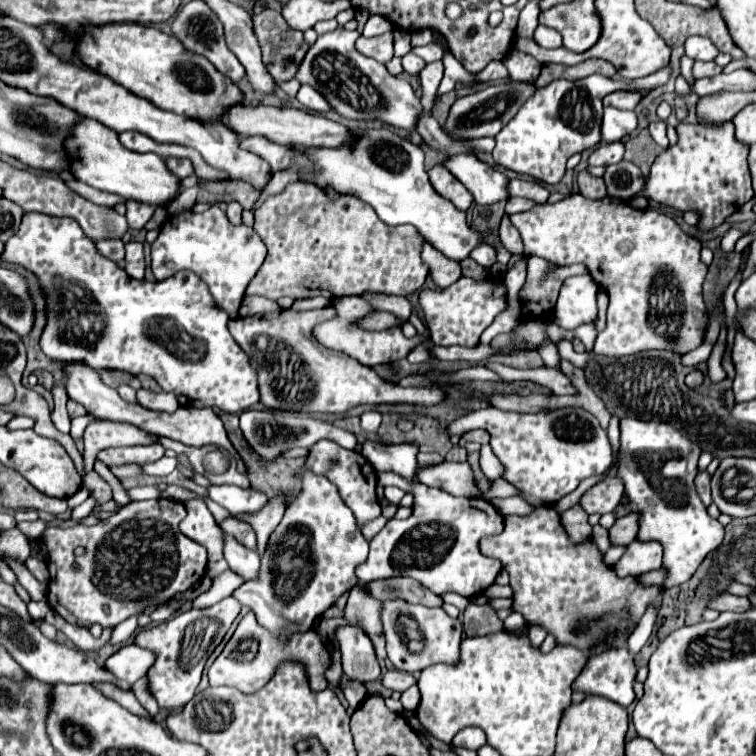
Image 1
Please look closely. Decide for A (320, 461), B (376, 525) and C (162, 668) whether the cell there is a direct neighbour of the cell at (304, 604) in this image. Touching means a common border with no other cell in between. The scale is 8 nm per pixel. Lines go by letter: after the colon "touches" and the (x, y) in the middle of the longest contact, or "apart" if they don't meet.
A: touches (338, 492)
B: touches (363, 534)
C: touches (237, 599)

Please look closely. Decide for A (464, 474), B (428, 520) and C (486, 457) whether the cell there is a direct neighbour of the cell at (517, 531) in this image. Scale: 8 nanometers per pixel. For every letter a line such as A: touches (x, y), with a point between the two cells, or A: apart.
A: apart
B: touches (491, 535)
C: apart

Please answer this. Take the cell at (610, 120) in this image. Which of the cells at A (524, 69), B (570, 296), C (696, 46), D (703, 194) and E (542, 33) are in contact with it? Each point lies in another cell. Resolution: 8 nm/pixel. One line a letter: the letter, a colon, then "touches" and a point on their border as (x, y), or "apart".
A: apart
B: apart
C: apart
D: apart
E: apart

